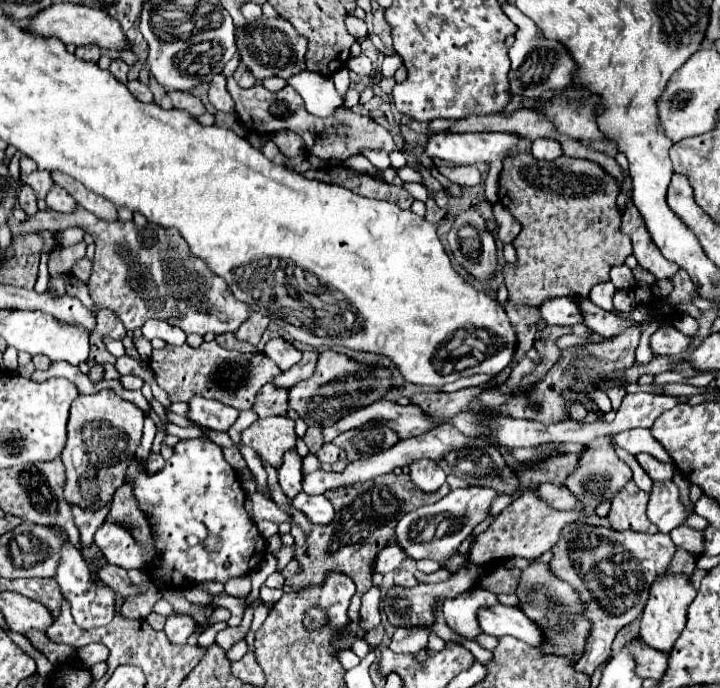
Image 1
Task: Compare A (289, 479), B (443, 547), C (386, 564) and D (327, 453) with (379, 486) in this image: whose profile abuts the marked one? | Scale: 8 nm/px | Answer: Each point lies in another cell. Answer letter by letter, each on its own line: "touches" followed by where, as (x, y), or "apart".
A: touches (285, 493)
B: touches (415, 509)
C: touches (378, 553)
D: apart

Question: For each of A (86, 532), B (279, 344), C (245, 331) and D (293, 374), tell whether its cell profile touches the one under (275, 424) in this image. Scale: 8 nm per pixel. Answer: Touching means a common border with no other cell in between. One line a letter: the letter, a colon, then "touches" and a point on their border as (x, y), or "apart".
A: apart
B: apart
C: apart
D: apart

